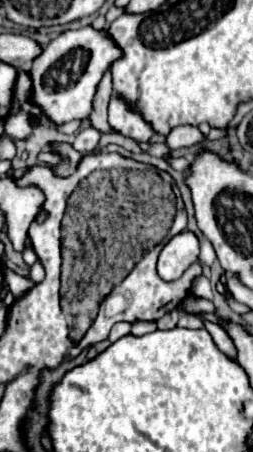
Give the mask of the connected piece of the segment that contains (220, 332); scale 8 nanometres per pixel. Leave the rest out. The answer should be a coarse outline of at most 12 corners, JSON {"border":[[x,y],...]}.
{"border":[[205,321],[215,345],[231,359],[237,357],[233,339],[221,325]]}

